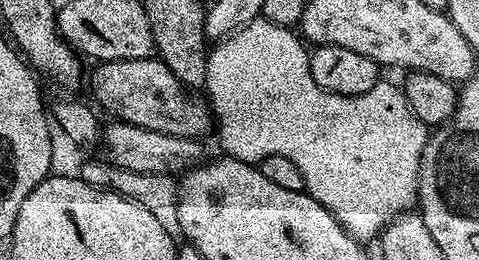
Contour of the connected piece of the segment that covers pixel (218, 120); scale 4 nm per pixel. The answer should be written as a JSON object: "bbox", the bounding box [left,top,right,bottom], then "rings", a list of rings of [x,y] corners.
{"bbox":[204,18,430,242],"rings":[[[263,18],[251,20],[245,28],[240,28],[233,32],[231,36],[225,36],[208,53],[208,65],[204,79],[206,99],[214,117],[215,131],[217,133],[220,131],[220,144],[228,151],[225,153],[233,160],[259,162],[270,154],[282,154],[282,158],[290,158],[290,162],[294,162],[294,166],[298,166],[298,170],[302,170],[304,191],[308,195],[315,198],[322,206],[326,206],[326,210],[330,210],[330,214],[334,214],[336,221],[355,240],[361,242],[375,241],[392,219],[409,211],[417,203],[420,191],[420,163],[422,162],[422,150],[430,135],[429,125],[422,123],[414,114],[414,110],[410,110],[403,91],[397,85],[395,88],[392,84],[381,82],[375,84],[370,90],[366,90],[366,94],[358,94],[357,96],[343,96],[322,90],[322,86],[318,86],[318,82],[314,82],[314,78],[310,74],[309,55],[310,52],[305,41],[293,29],[274,26],[274,22]]]}

